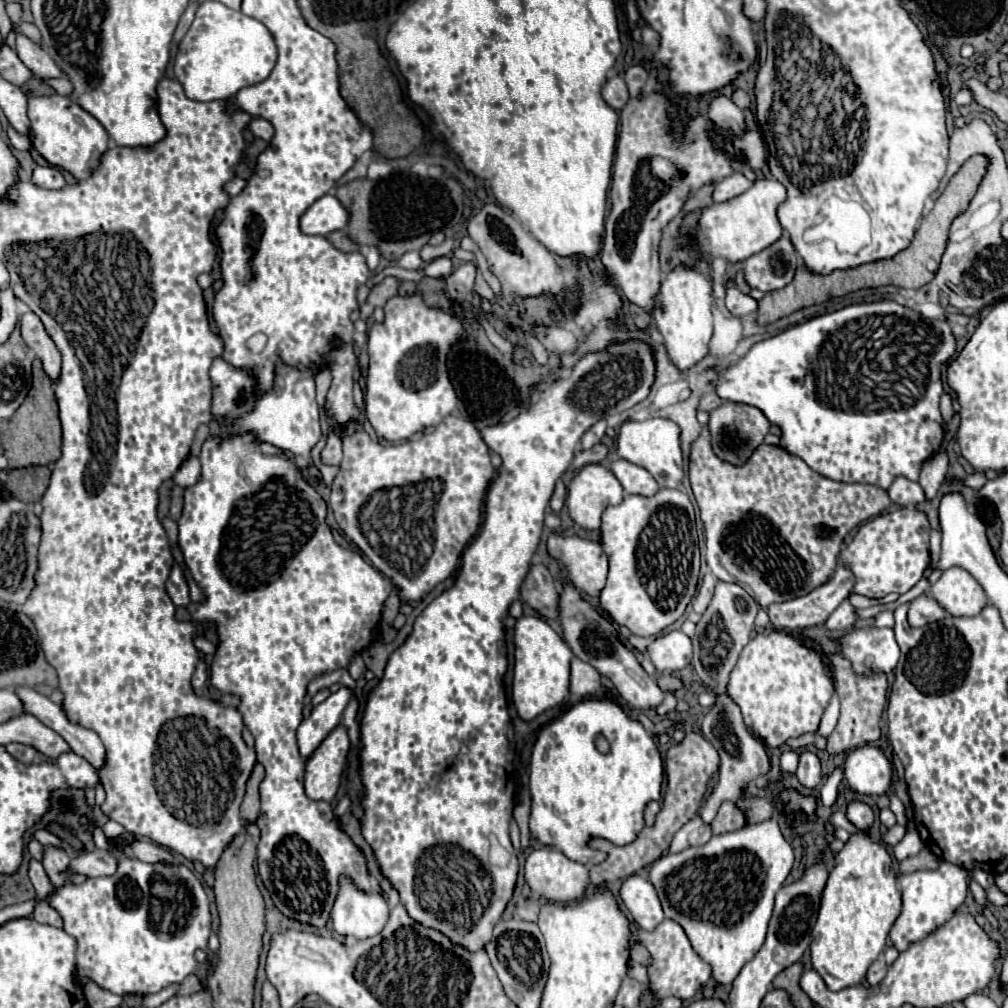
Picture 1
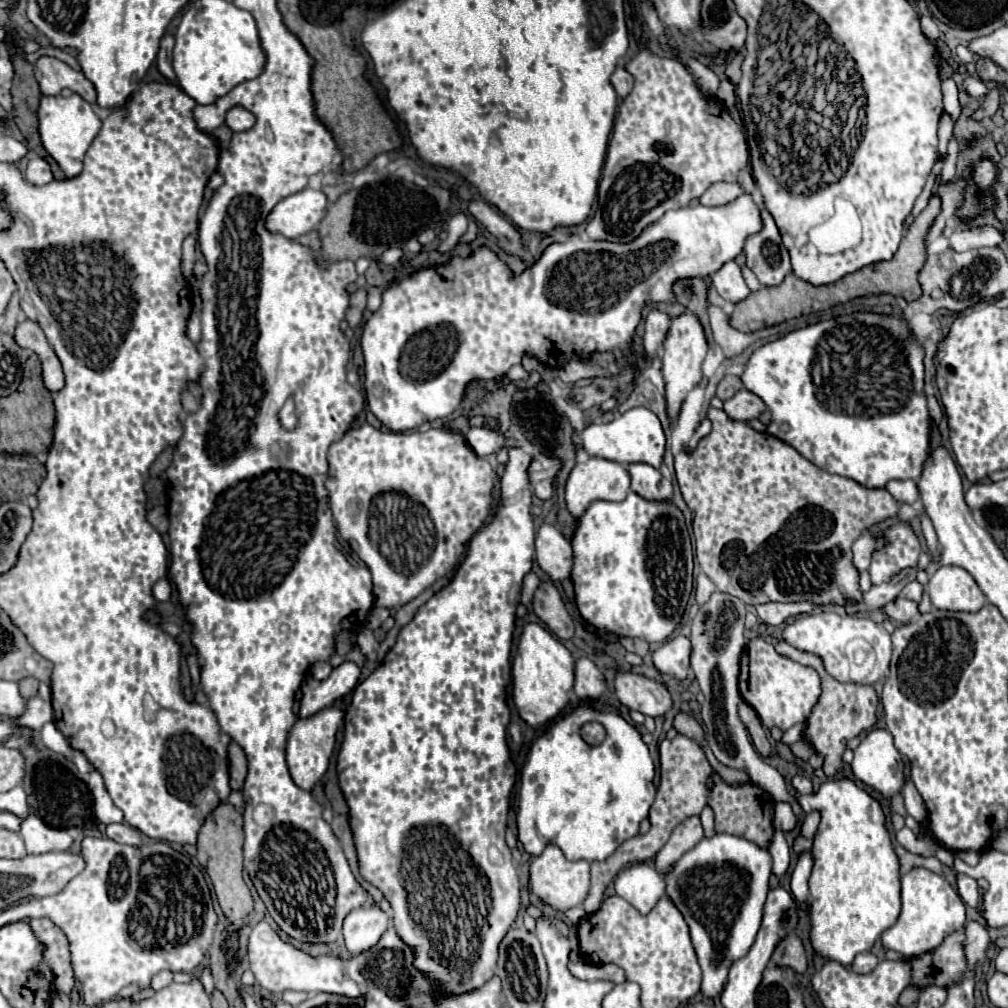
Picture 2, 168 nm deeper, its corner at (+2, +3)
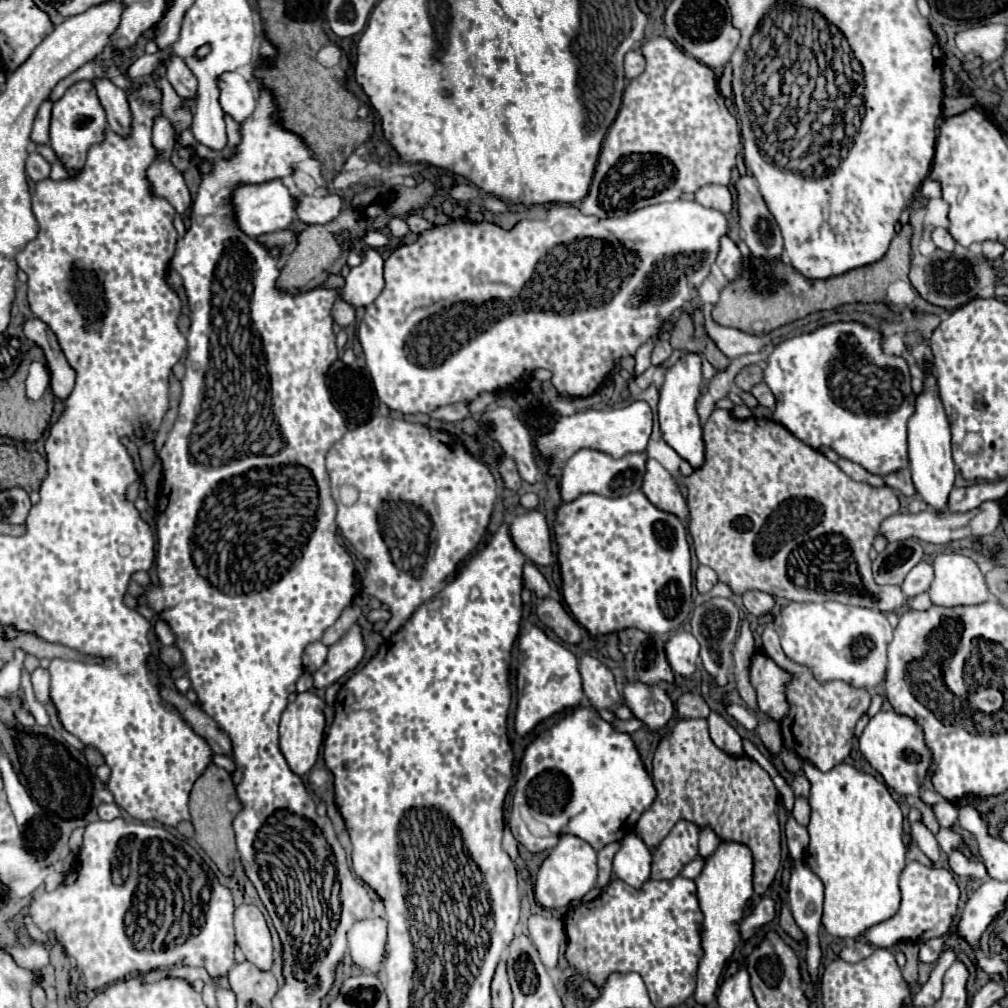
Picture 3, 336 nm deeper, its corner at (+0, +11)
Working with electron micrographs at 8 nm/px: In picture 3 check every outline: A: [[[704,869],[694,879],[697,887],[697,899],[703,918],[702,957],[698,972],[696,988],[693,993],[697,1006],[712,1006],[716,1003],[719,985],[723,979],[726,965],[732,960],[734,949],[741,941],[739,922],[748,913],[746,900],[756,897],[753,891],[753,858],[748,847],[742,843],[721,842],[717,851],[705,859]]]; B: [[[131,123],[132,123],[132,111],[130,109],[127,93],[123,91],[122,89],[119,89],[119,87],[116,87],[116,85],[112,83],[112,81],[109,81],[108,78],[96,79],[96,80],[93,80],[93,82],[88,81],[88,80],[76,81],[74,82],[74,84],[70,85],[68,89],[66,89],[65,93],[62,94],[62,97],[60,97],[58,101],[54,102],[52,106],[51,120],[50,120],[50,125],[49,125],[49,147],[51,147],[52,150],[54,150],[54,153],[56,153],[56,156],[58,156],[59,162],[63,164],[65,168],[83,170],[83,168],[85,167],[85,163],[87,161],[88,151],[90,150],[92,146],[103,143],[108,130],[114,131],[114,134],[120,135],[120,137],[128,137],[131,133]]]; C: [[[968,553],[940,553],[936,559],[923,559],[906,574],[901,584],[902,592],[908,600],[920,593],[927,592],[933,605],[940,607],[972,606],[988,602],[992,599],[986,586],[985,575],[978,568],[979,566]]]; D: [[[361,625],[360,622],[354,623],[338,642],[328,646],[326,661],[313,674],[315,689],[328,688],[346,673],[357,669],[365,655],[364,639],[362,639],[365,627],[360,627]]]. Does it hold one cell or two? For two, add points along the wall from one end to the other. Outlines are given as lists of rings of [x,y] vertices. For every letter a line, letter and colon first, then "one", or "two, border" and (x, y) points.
A: one
B: two, border (93, 82), (99, 102), (105, 111), (109, 129)
C: two, border (931, 561), (933, 578), (927, 591)
D: one

